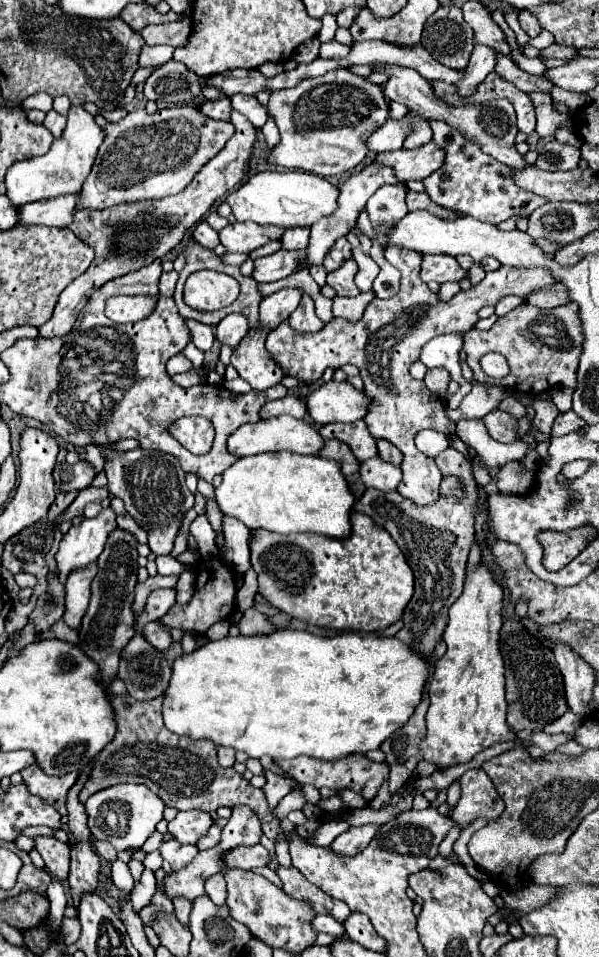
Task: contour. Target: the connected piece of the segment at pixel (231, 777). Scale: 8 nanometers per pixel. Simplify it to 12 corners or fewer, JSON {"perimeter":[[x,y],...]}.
{"perimeter":[[164,695],[112,699],[120,729],[78,795],[140,783],[174,809],[246,805],[262,833],[288,837],[264,793],[174,735]]}

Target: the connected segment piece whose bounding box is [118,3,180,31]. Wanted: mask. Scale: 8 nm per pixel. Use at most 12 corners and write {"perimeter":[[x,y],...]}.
{"perimeter":[[128,5],[118,15],[134,31],[146,25],[178,21],[174,11],[160,15],[154,7]]}

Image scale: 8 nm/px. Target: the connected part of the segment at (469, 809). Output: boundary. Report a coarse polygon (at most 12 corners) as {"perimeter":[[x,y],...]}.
{"perimeter":[[484,769],[460,777],[452,819],[496,819],[504,801]]}

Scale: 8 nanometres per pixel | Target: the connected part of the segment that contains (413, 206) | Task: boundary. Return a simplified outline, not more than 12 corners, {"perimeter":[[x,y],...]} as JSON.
{"perimeter":[[408,191],[408,211],[424,209],[440,219],[456,219],[454,211],[432,203],[426,193]]}

